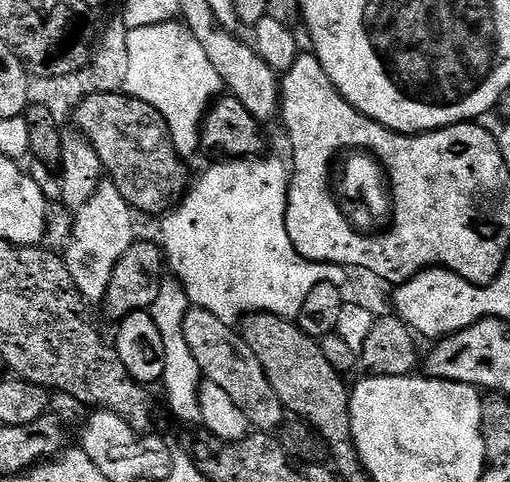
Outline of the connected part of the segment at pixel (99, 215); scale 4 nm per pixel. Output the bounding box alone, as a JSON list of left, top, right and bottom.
[63,181,135,305]

